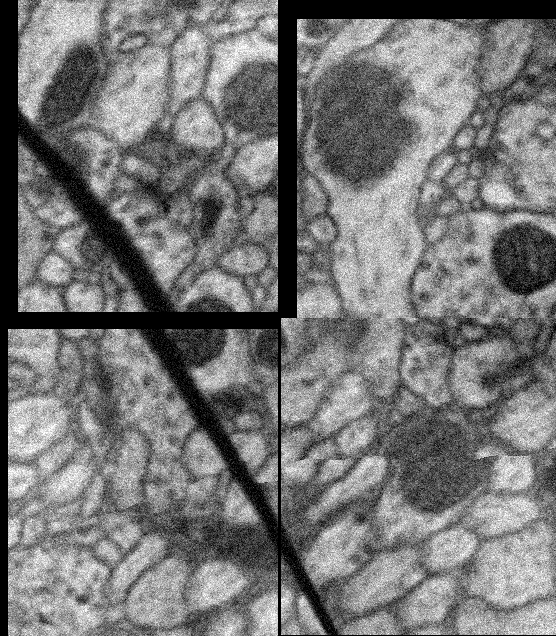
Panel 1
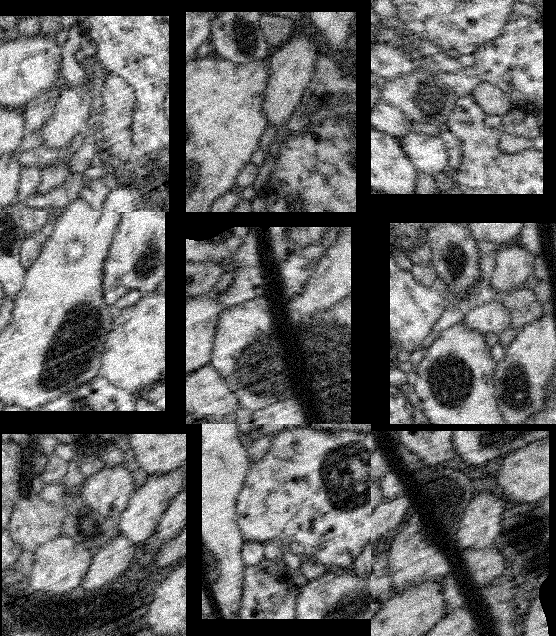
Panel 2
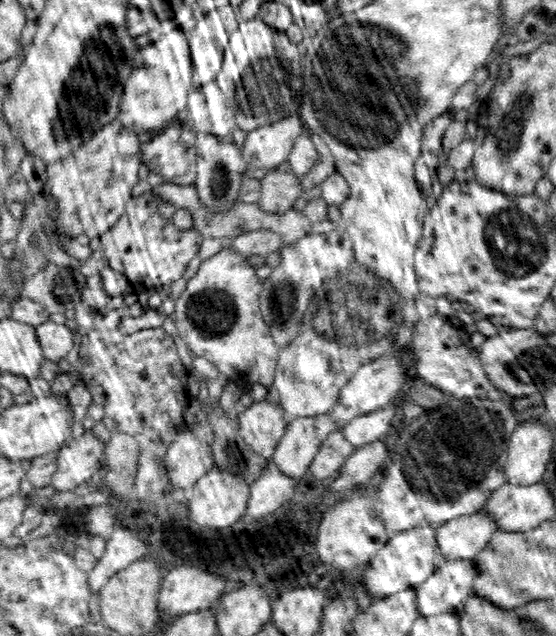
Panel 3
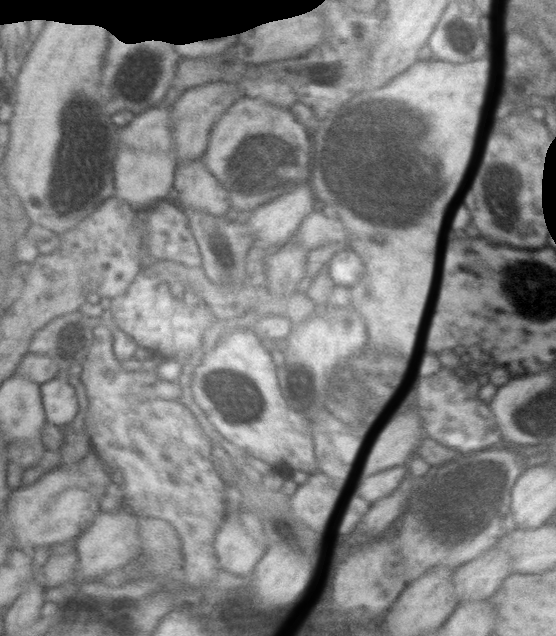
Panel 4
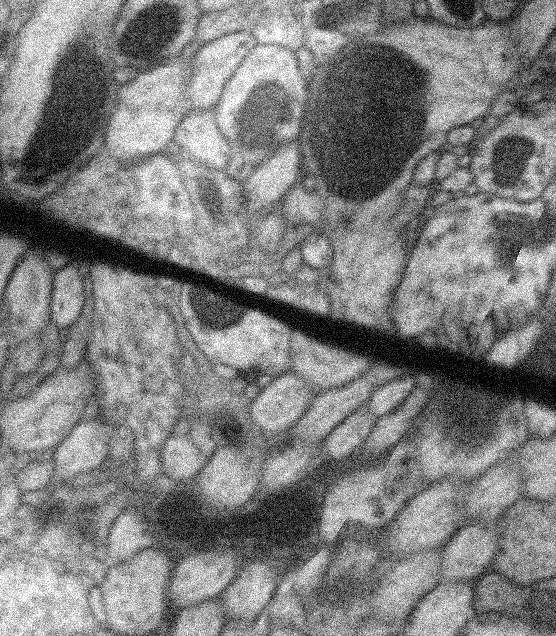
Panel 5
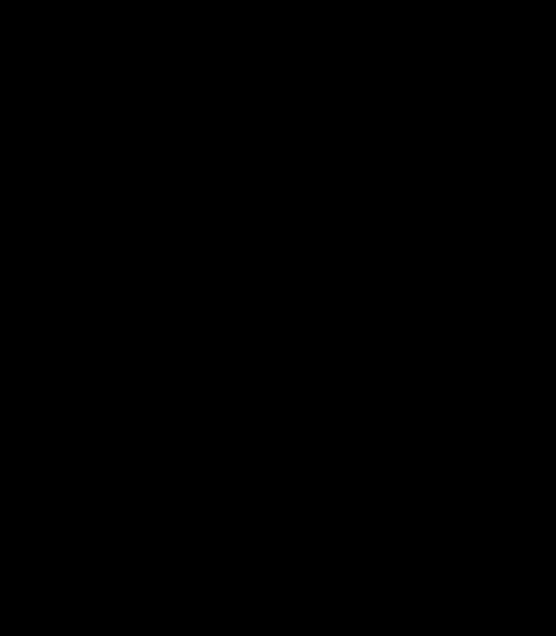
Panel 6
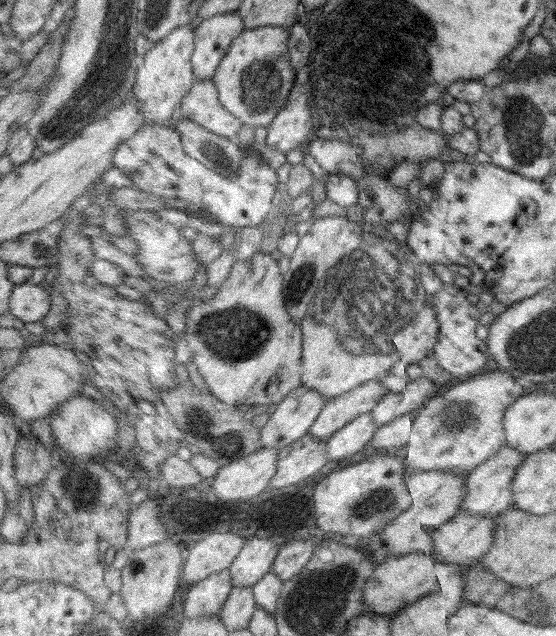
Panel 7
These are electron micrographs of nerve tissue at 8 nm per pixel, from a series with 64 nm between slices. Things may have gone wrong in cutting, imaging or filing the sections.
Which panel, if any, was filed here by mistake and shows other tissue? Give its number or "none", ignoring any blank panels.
none

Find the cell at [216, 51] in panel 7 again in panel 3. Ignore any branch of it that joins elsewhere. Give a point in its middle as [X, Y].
[211, 37]

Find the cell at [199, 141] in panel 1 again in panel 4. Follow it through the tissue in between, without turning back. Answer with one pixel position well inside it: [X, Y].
[197, 189]

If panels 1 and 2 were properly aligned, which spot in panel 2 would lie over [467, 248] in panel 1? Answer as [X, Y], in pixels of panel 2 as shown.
[292, 467]

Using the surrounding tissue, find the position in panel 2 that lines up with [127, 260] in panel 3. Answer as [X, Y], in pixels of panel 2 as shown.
[511, 79]

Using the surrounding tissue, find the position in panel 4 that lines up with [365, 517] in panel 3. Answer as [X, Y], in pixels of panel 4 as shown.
[379, 570]

